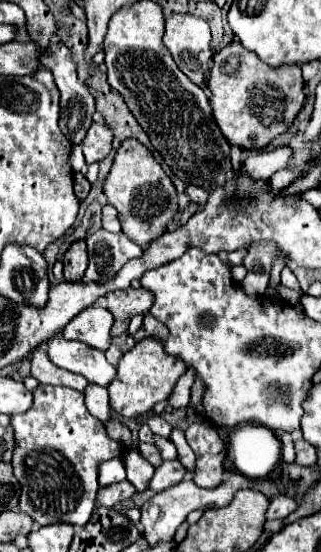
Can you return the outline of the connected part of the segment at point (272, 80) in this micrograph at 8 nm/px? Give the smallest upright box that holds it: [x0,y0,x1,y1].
[207,43,305,149]

